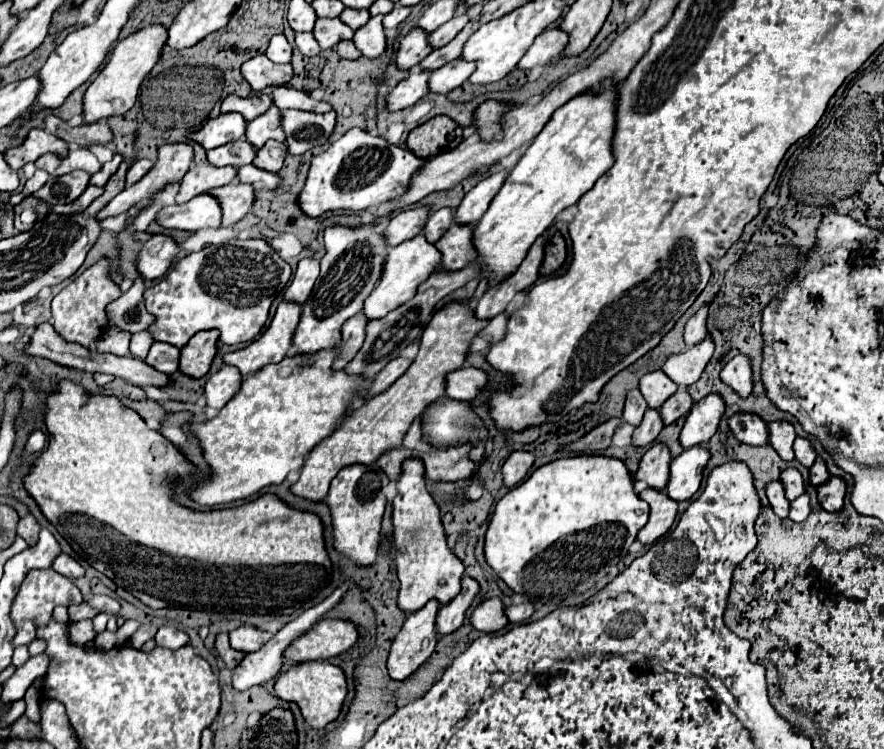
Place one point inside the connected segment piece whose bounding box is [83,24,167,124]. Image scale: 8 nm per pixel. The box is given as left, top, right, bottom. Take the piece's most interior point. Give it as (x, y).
(113, 92)

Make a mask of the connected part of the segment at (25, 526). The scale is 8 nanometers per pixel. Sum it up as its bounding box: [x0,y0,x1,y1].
[17,514,41,546]

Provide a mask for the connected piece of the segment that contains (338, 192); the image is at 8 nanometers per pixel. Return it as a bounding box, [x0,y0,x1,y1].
[299,128,427,218]

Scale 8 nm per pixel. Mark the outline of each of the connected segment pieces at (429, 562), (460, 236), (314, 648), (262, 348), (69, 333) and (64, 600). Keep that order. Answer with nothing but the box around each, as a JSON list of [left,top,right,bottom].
[[393,460,463,612],[437,224,477,270],[285,620,359,662],[223,300,301,376],[51,258,121,348],[11,568,83,646]]

